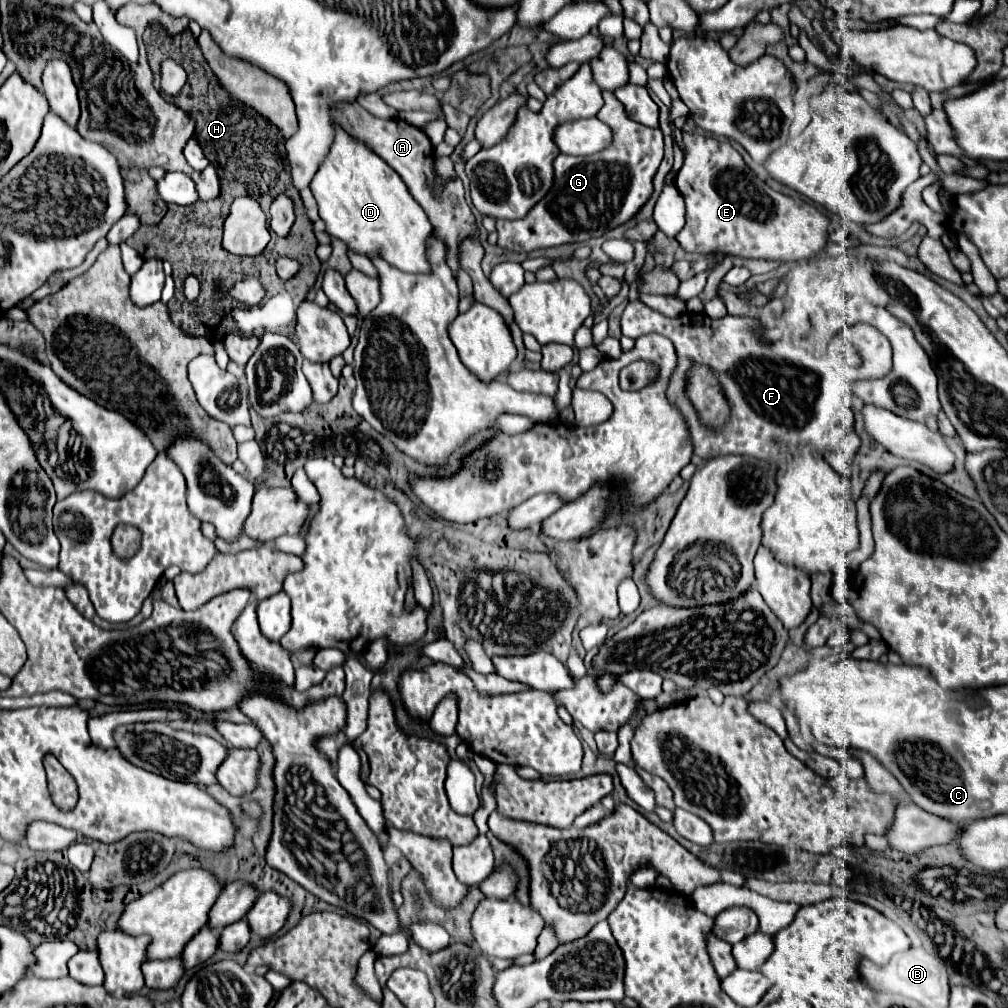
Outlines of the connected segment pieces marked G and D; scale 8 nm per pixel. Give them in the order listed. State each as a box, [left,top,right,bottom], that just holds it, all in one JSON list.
[[495,90,663,252],[309,124,433,272]]

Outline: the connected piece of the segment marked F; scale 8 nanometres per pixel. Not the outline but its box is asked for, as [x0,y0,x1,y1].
[621,300,891,462]

